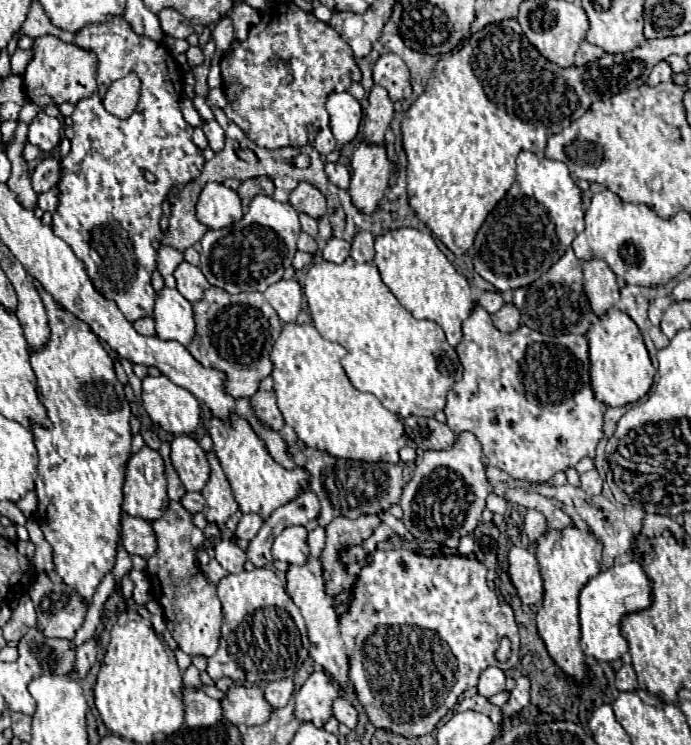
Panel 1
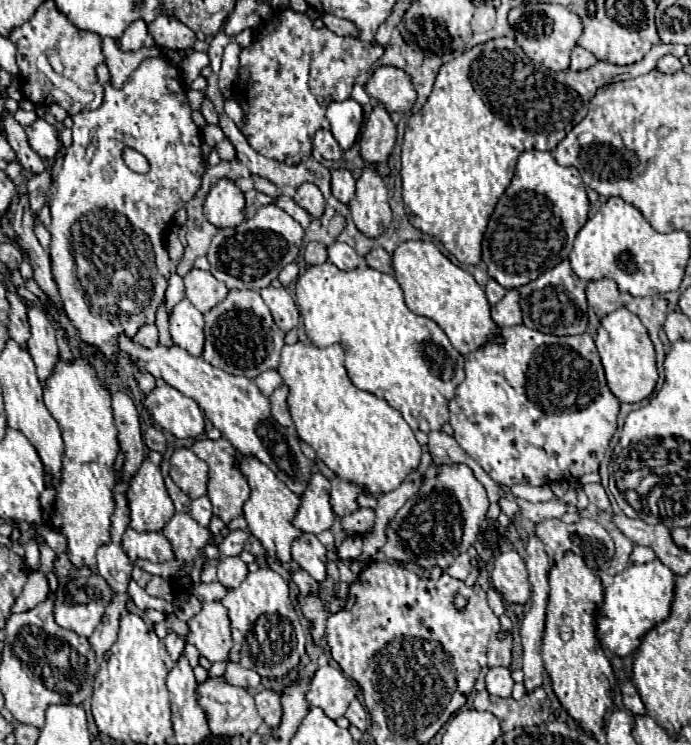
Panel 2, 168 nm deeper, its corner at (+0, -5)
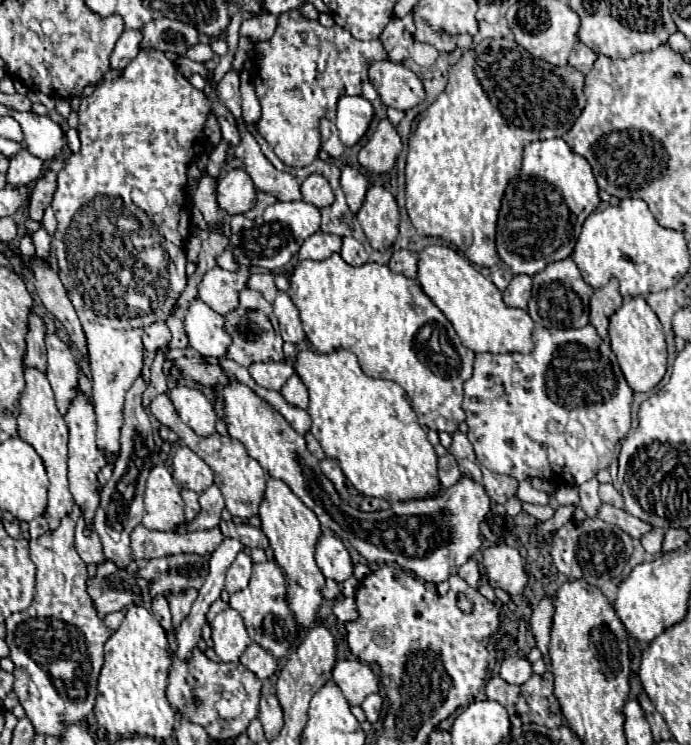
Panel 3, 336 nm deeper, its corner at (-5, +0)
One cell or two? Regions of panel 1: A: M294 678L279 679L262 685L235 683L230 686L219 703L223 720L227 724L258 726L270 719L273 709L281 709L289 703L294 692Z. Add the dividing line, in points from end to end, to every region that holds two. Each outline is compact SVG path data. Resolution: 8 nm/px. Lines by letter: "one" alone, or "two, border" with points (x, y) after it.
A: two, border (262, 685), (263, 699), (272, 710)

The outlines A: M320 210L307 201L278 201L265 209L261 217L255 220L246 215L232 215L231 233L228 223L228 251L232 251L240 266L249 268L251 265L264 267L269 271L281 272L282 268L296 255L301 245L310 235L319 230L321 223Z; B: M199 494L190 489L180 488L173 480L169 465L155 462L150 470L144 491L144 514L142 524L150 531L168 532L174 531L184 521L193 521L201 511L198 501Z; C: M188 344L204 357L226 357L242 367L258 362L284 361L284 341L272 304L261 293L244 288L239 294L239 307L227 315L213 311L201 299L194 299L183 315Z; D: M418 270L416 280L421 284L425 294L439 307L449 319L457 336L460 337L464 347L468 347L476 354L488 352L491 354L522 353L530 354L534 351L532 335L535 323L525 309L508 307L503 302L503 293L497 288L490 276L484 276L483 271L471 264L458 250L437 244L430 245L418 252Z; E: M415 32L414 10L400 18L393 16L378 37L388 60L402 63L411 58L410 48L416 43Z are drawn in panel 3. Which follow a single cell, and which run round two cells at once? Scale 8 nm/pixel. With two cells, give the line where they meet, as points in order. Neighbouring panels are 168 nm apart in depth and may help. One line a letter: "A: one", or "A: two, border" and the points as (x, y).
A: one
B: two, border (182, 488), (180, 495), (183, 502), (183, 515), (186, 519)
C: two, border (224, 315), (224, 329), (231, 339), (225, 352), (226, 356)
D: one
E: one

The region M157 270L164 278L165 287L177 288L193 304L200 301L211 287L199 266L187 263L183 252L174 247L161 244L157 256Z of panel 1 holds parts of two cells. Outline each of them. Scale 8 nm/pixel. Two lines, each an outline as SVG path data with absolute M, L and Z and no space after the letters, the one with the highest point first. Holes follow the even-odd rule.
M161 244L157 256L157 270L164 278L164 286L176 288L174 272L176 268L185 261L183 252L177 251L174 247Z
M186 260L180 263L173 275L180 294L193 304L200 301L204 293L211 287L199 266L191 265Z

